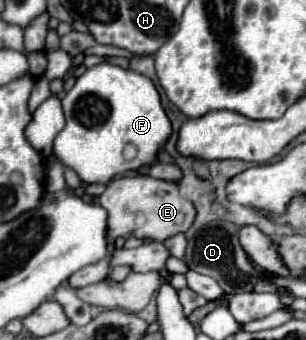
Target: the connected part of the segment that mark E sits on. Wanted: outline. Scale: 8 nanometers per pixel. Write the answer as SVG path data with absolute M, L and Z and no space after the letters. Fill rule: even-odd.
M123 176L115 178L105 192L99 196L99 204L107 210L107 236L111 240L115 238L127 238L127 236L137 236L137 238L149 238L149 240L167 240L175 234L185 234L193 220L195 220L195 206L179 194L179 184L167 182L167 180L157 180L151 176ZM133 212L143 212L145 222L137 224Z

